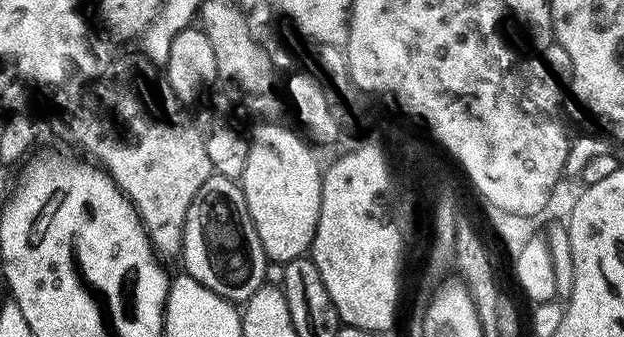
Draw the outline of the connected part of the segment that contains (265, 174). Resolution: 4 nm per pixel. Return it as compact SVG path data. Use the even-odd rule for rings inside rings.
M262 120L254 125L258 126L251 128L250 143L247 146L245 143L244 153L240 158L242 202L246 205L246 214L254 225L254 234L258 237L263 252L277 264L285 264L293 258L303 257L310 249L310 240L314 237L314 222L318 218L320 166L314 163L311 143L297 129L294 131L286 126L278 126L282 124L274 120Z

